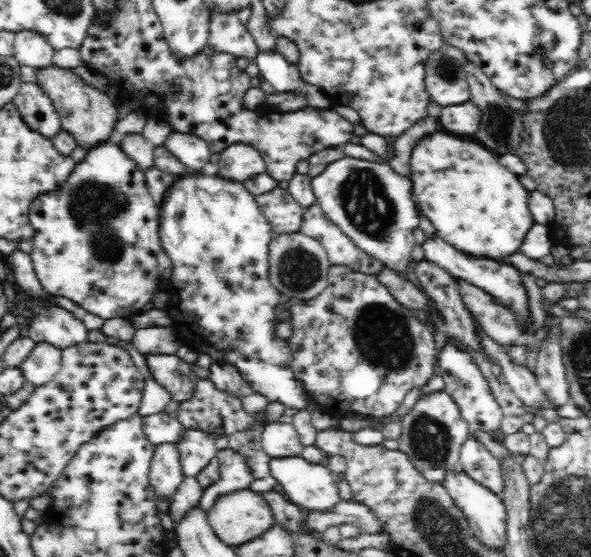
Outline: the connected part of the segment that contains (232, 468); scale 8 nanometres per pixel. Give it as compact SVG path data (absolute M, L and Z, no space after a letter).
M220 450L216 454L219 461L219 478L200 490L199 502L207 513L221 496L236 490L249 488L253 478L249 476L248 466L234 450Z

